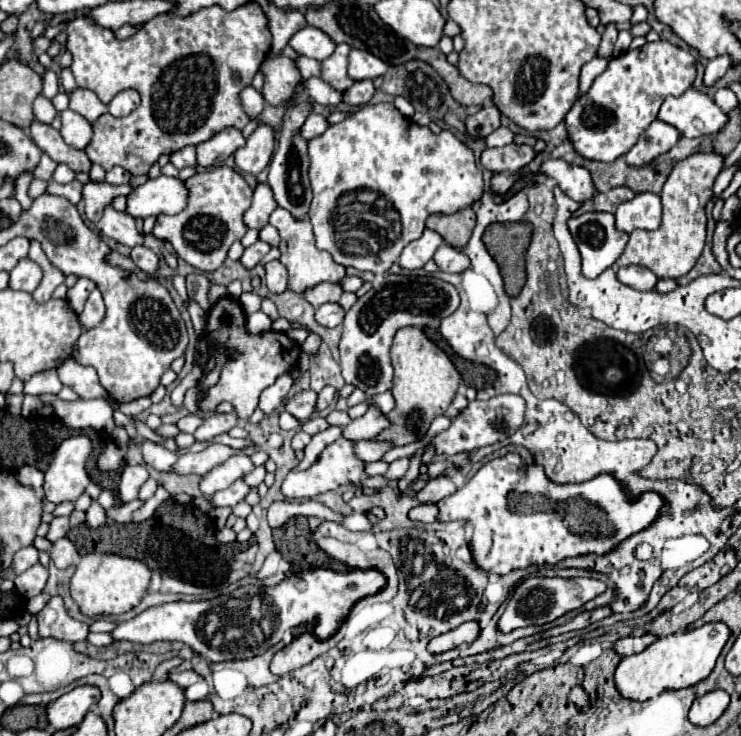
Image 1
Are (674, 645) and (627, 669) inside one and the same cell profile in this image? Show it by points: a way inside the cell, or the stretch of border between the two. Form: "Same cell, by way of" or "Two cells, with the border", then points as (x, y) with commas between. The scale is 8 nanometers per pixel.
Same cell, by way of (654, 664)

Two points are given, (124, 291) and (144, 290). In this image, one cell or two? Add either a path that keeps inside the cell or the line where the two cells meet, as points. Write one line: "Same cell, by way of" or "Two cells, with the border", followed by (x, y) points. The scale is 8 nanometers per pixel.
Same cell, by way of (134, 290)

